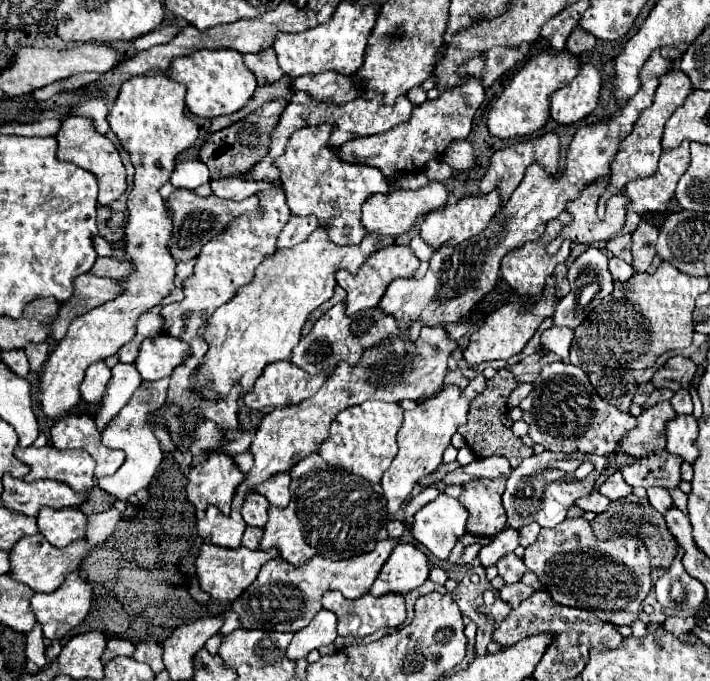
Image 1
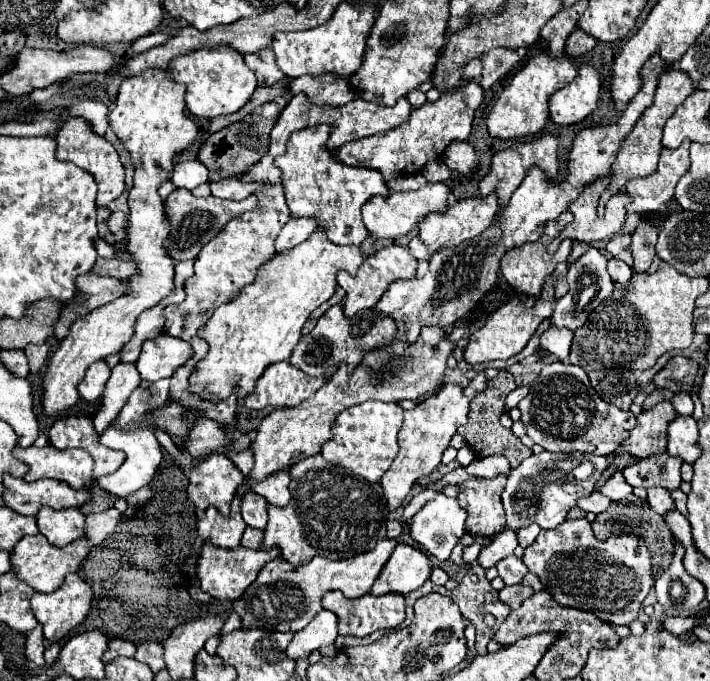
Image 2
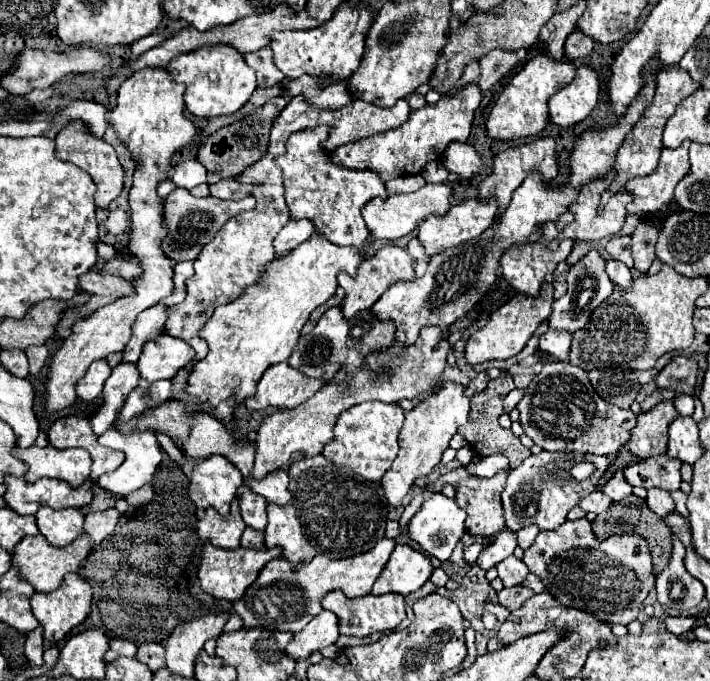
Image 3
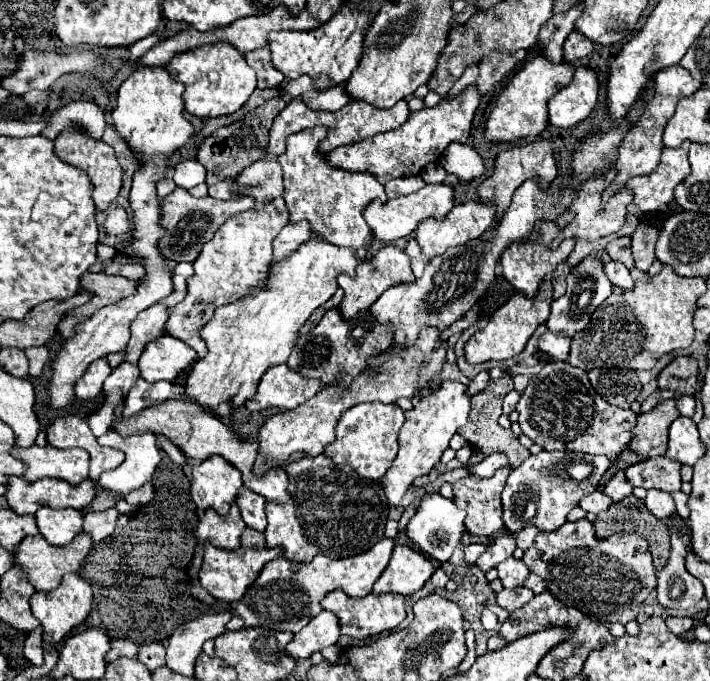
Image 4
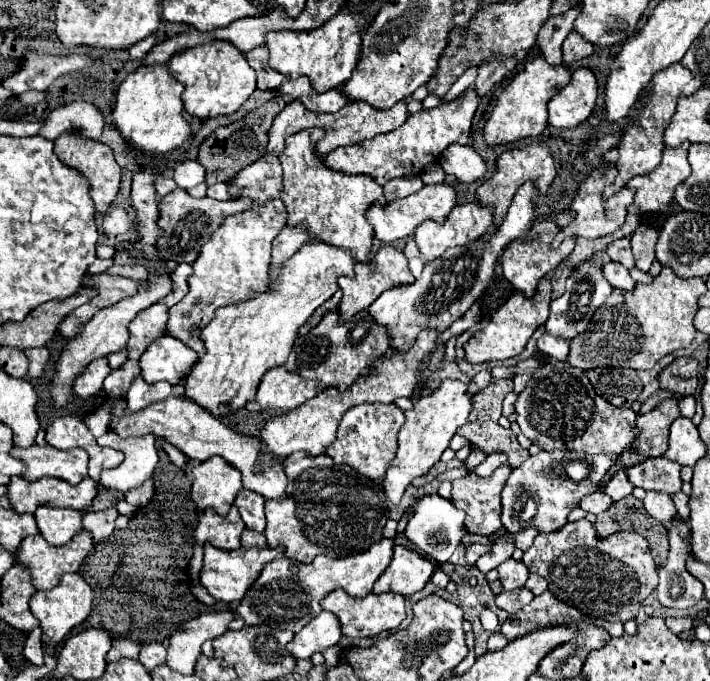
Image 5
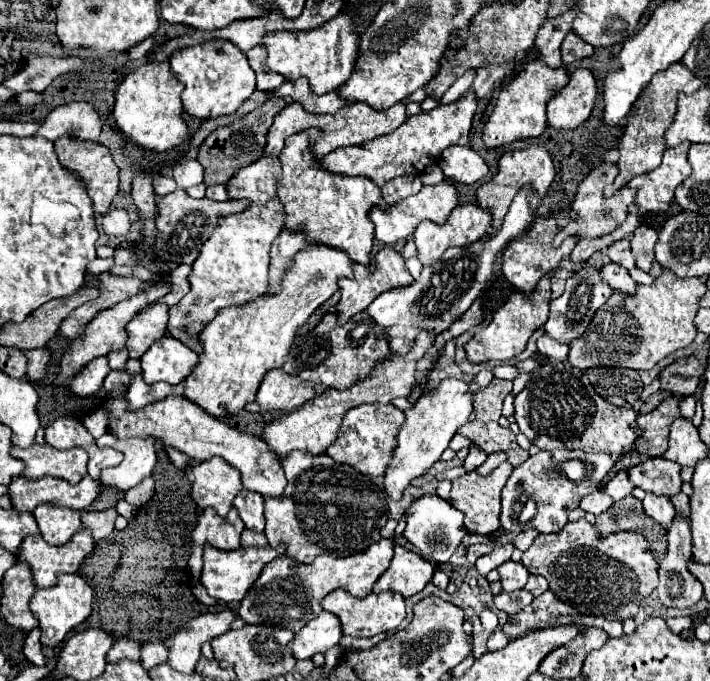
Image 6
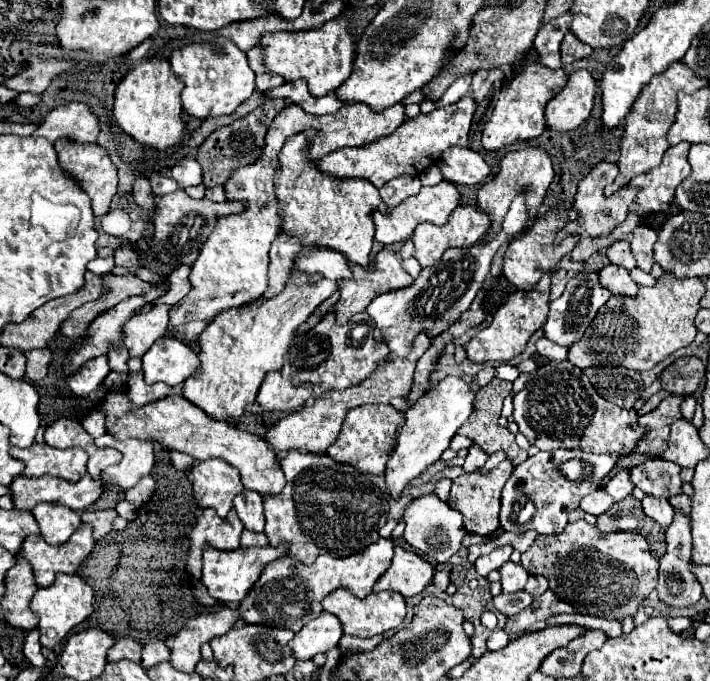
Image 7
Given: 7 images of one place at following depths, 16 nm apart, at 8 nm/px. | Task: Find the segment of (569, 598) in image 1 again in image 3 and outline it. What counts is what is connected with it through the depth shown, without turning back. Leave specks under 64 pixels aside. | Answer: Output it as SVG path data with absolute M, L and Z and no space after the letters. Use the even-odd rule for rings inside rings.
M586 518L580 520L566 520L560 528L540 532L534 540L534 544L524 552L522 562L528 566L530 572L542 578L546 584L546 590L564 606L578 608L584 612L598 614L602 622L610 624L630 624L638 618L638 610L648 596L648 592L654 588L656 578L652 572L652 560L646 546L646 540L638 534L616 534L608 540L598 540L592 532L592 526Z

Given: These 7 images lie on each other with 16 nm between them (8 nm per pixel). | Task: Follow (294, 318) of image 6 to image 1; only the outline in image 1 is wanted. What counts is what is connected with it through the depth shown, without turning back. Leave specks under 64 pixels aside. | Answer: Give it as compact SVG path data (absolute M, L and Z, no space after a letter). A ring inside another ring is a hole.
M318 226L302 244L268 254L256 268L254 280L210 316L208 328L202 334L210 350L200 364L198 378L192 378L192 390L202 390L206 382L212 382L212 390L226 396L232 384L240 382L242 394L246 394L266 364L290 358L308 314L332 298L334 274L342 268L356 274L370 254L378 250L380 240L382 236L366 232L358 246L338 246L328 240L328 228Z

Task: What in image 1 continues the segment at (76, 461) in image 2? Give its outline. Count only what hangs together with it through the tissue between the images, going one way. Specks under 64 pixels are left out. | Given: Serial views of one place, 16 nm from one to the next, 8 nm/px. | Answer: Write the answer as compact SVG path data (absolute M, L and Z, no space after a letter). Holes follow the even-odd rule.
M18 446L14 450L14 456L30 466L30 472L24 476L26 482L44 478L58 480L68 484L76 492L88 492L96 486L96 462L84 450L56 450L54 446Z

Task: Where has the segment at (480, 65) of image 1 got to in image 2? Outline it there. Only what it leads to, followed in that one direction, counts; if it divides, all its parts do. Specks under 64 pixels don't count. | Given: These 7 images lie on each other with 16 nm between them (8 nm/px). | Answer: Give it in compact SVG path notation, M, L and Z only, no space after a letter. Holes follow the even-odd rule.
M474 58L468 62L468 66L464 68L464 76L462 80L478 80L482 74L482 58Z

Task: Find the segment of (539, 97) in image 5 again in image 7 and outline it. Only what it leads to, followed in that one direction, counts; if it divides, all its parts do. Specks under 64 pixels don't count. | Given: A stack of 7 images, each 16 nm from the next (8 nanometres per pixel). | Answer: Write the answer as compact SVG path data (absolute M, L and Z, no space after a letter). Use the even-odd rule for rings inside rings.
M532 62L528 64L498 96L498 102L494 106L494 112L490 116L490 120L484 126L482 132L482 142L486 150L500 150L508 144L514 144L518 140L530 140L530 138L538 138L544 128L544 108L548 104L548 100L552 96L556 96L564 84L568 82L568 74L560 68L560 70L548 70L544 68L544 64L540 62Z

